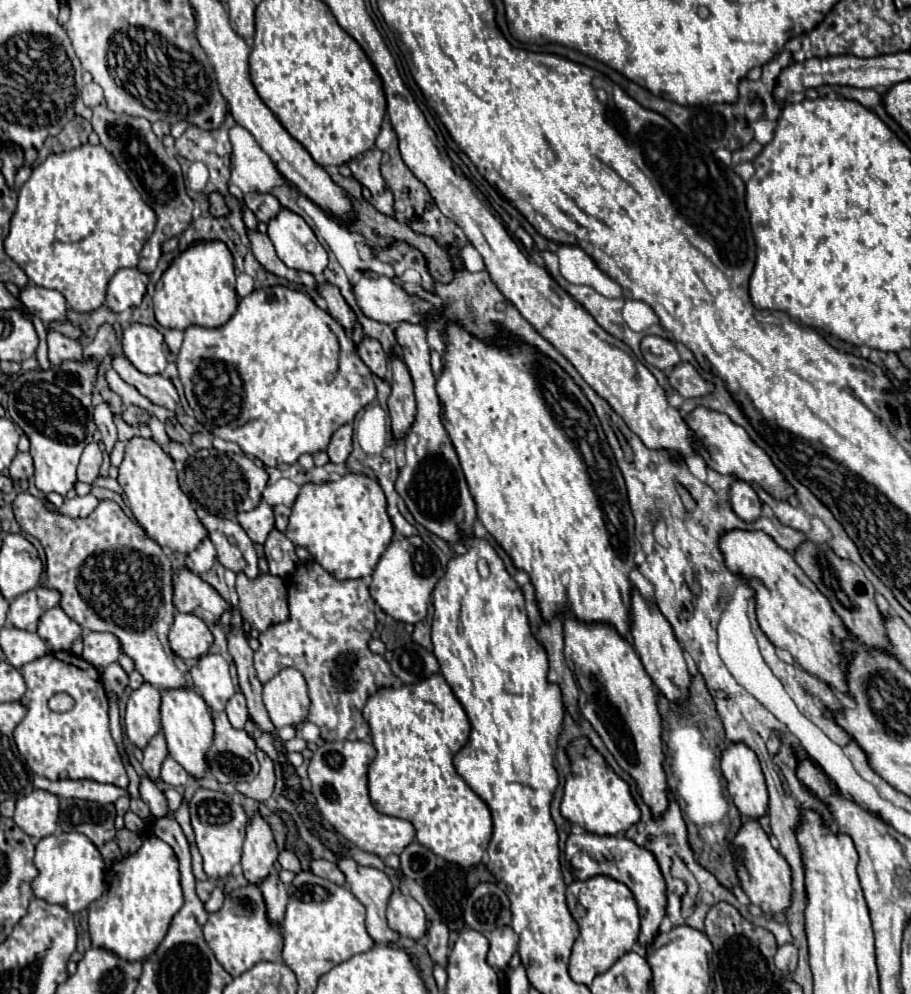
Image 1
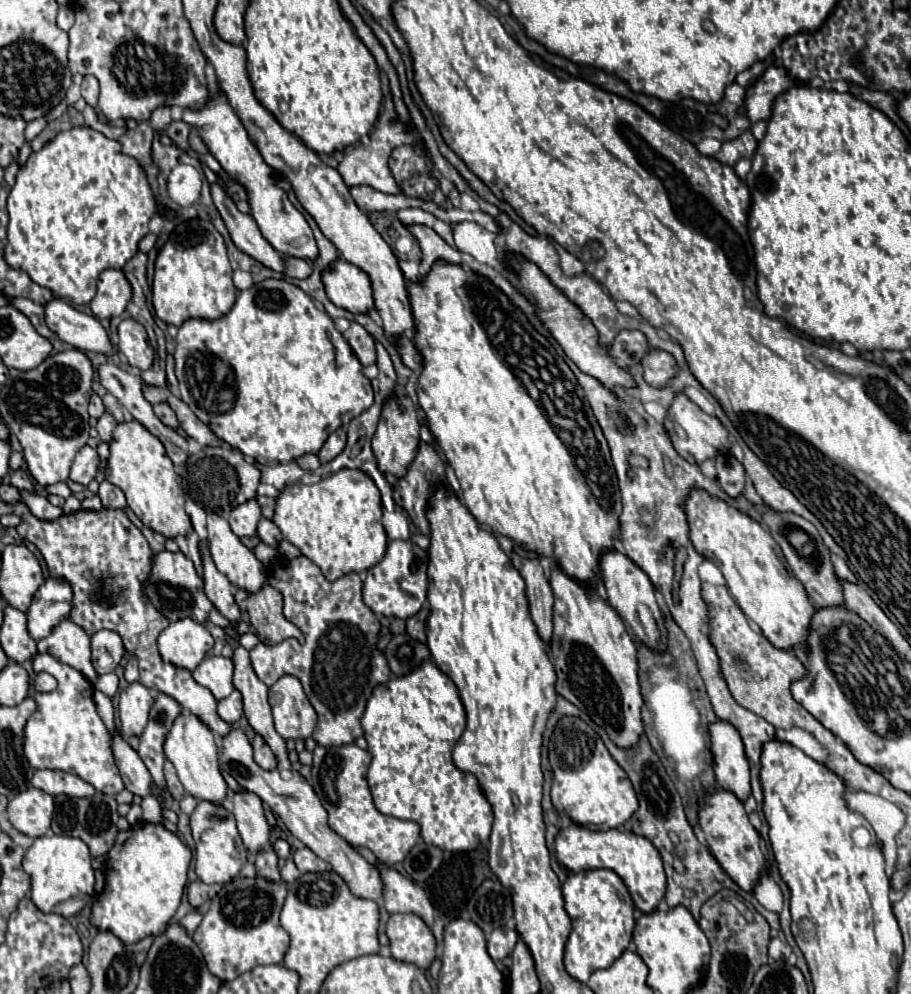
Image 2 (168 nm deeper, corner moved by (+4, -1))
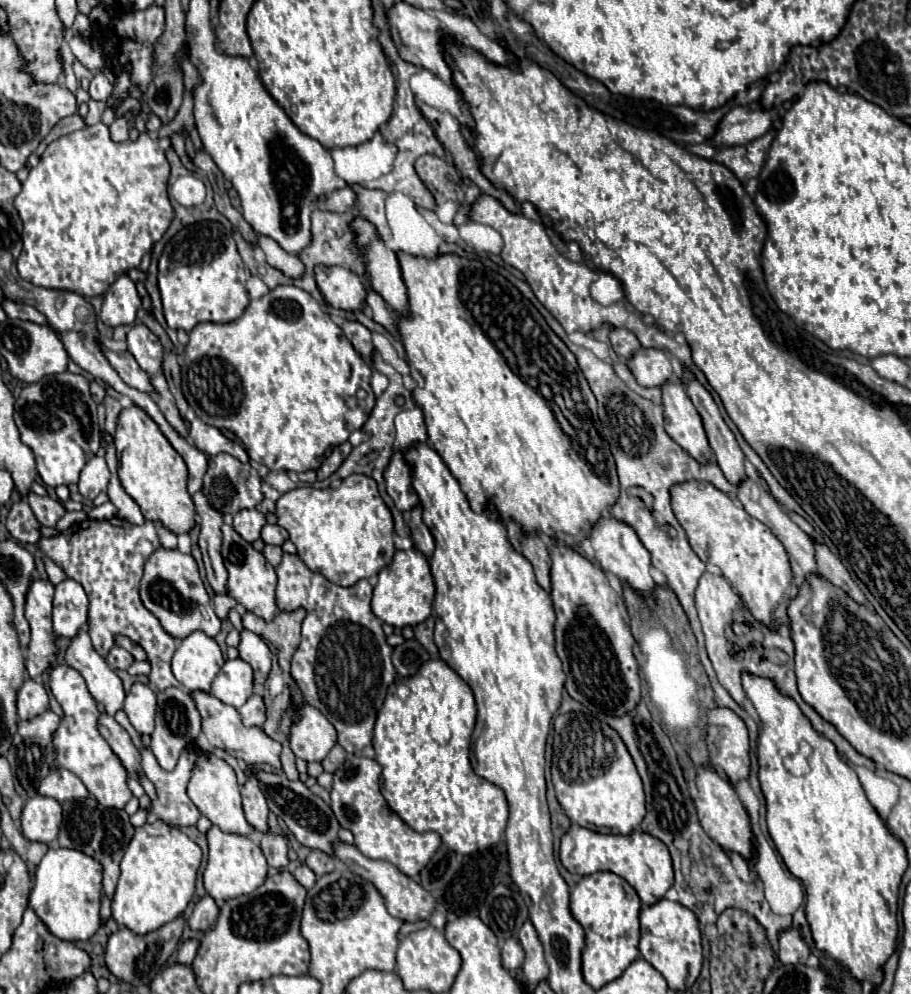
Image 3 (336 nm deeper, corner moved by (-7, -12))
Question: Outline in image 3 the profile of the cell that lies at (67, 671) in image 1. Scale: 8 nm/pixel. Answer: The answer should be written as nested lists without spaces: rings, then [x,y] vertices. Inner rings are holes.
[[[57,664],[49,670],[49,686],[53,696],[63,708],[61,724],[57,732],[53,732],[53,746],[55,746],[55,760],[53,768],[65,768],[73,772],[89,790],[91,796],[99,800],[101,806],[105,808],[125,808],[125,804],[131,800],[131,790],[127,786],[127,772],[109,748],[107,740],[101,736],[97,730],[97,720],[99,720],[99,710],[97,702],[89,694],[85,680],[81,674],[65,664]]]

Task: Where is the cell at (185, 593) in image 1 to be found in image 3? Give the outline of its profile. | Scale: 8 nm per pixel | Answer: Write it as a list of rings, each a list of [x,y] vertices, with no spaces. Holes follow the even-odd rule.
[[[165,548],[155,550],[153,556],[145,562],[145,574],[141,578],[141,600],[173,638],[181,640],[195,630],[201,630],[213,638],[221,630],[221,620],[211,606],[211,598],[203,586],[197,562],[191,554]]]

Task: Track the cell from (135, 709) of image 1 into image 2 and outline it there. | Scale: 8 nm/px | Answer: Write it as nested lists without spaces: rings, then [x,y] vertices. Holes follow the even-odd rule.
[[[134,681],[124,691],[120,691],[120,705],[118,705],[118,717],[120,717],[120,729],[126,737],[140,735],[146,727],[150,705],[154,703],[154,697],[150,695],[148,687]]]

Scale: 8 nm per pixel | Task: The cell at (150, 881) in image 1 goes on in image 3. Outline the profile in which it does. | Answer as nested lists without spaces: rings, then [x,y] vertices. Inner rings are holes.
[[[157,820],[135,828],[129,848],[121,860],[121,876],[113,894],[113,920],[137,936],[145,936],[179,918],[195,892],[201,848],[179,828]]]

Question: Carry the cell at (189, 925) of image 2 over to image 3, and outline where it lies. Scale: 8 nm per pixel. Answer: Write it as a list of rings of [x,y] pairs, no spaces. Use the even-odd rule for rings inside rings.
[[[189,938],[189,940],[185,940],[185,942],[179,946],[177,962],[179,962],[179,964],[191,964],[191,962],[193,962],[193,956],[197,954],[199,944],[201,944],[201,942],[199,942],[197,938]]]

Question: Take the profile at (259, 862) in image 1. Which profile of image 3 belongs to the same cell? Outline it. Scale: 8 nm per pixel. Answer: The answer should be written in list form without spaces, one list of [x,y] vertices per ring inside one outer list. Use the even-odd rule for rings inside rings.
[[[247,778],[245,786],[241,788],[241,796],[243,796],[243,810],[245,810],[247,822],[257,832],[269,832],[269,824],[267,824],[267,814],[269,814],[267,800],[261,794],[255,778]]]

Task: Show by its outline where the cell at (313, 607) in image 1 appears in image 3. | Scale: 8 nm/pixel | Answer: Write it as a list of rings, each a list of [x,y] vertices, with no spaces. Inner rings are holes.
[[[283,554],[281,564],[277,566],[277,606],[279,610],[305,608],[307,616],[303,620],[303,640],[291,660],[291,676],[301,690],[305,702],[317,708],[337,730],[337,744],[343,746],[347,754],[359,754],[365,746],[371,744],[373,726],[377,712],[387,696],[387,686],[397,680],[397,672],[391,662],[393,648],[387,644],[387,638],[381,628],[381,620],[371,612],[371,584],[359,580],[357,584],[343,588],[337,586],[325,576],[307,568],[307,564],[297,554]]]

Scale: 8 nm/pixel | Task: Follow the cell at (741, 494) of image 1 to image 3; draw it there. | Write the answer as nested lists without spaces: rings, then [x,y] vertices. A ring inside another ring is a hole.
[[[685,372],[685,378],[689,380],[687,394],[689,394],[691,402],[695,404],[697,412],[703,418],[703,424],[705,424],[705,430],[707,430],[707,438],[709,438],[709,444],[711,444],[711,448],[715,452],[715,460],[717,460],[719,468],[723,470],[725,478],[733,486],[741,484],[743,480],[747,480],[745,456],[743,456],[733,432],[723,422],[723,418],[719,414],[719,408],[713,402],[711,394],[693,378],[693,374]]]

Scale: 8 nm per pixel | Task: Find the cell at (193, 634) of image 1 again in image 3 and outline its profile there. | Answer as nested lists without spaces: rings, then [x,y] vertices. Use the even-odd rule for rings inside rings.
[[[193,632],[181,640],[173,654],[171,668],[185,690],[209,692],[211,682],[221,670],[223,662],[225,660],[219,644],[203,632]]]

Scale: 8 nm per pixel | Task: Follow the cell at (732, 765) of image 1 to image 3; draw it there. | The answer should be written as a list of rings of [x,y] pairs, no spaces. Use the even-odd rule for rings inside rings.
[[[715,708],[709,712],[707,746],[711,762],[723,768],[733,784],[749,778],[749,732],[733,710]]]

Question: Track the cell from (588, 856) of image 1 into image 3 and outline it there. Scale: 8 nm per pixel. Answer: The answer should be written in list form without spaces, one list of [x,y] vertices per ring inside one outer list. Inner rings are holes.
[[[571,826],[571,830],[561,838],[559,858],[561,864],[571,874],[589,876],[593,872],[613,872],[625,878],[637,890],[645,906],[663,900],[667,890],[673,886],[673,866],[671,866],[669,850],[665,848],[665,844],[661,844],[661,840],[641,830],[631,832],[627,836],[613,836],[613,834],[605,836],[581,826]]]

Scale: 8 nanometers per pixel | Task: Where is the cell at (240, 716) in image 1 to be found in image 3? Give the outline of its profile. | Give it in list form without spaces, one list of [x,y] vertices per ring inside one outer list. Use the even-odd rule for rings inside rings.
[[[259,694],[249,696],[249,700],[239,708],[239,716],[245,726],[261,726],[265,722],[265,704]]]

